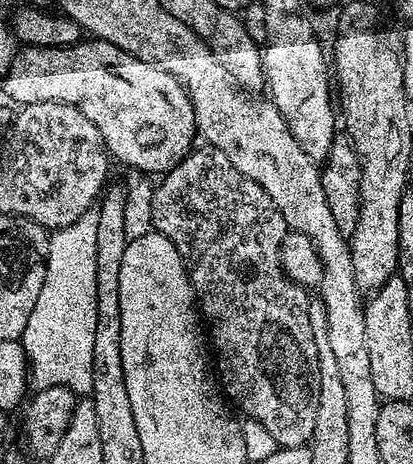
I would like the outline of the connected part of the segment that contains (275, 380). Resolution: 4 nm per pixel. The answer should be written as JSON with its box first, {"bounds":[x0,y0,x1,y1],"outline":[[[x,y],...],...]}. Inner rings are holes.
{"bounds":[152,146,318,447],"outline":[[[200,146],[189,152],[169,172],[163,173],[161,180],[164,181],[160,185],[157,183],[152,189],[152,227],[166,238],[170,238],[170,242],[174,242],[178,254],[184,260],[184,267],[188,270],[192,288],[198,297],[199,311],[210,329],[210,344],[214,349],[215,359],[216,356],[220,359],[217,364],[215,361],[214,368],[218,373],[219,383],[222,385],[227,399],[237,409],[240,407],[244,411],[245,417],[260,422],[270,432],[271,437],[277,440],[279,447],[305,447],[312,439],[314,422],[318,418],[318,346],[314,346],[314,326],[310,326],[309,289],[294,283],[284,274],[284,270],[280,266],[282,238],[286,238],[286,234],[290,230],[286,218],[282,218],[282,210],[278,210],[278,206],[274,206],[270,194],[266,194],[266,190],[262,190],[262,186],[258,186],[258,182],[246,178],[246,174],[242,174],[242,170],[236,169],[230,162],[230,158],[226,158],[226,154],[222,154],[222,150],[211,146]],[[248,264],[268,264],[268,272],[259,272],[256,268],[248,268]]]}

